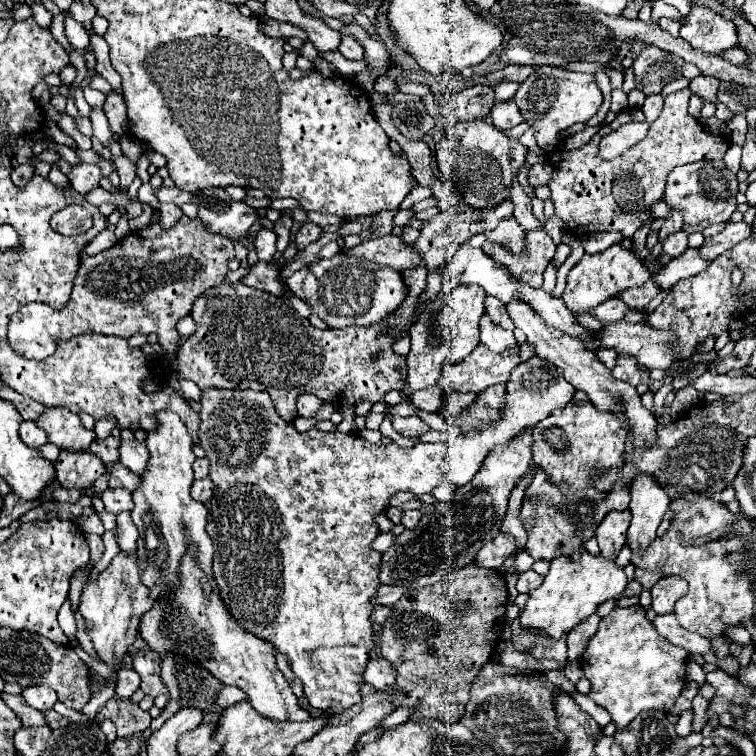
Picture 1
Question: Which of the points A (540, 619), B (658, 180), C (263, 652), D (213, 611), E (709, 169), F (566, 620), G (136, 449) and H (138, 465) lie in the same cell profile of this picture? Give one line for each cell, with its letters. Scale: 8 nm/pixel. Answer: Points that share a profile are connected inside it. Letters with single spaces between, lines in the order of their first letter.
A F
B
C D
E
G H

